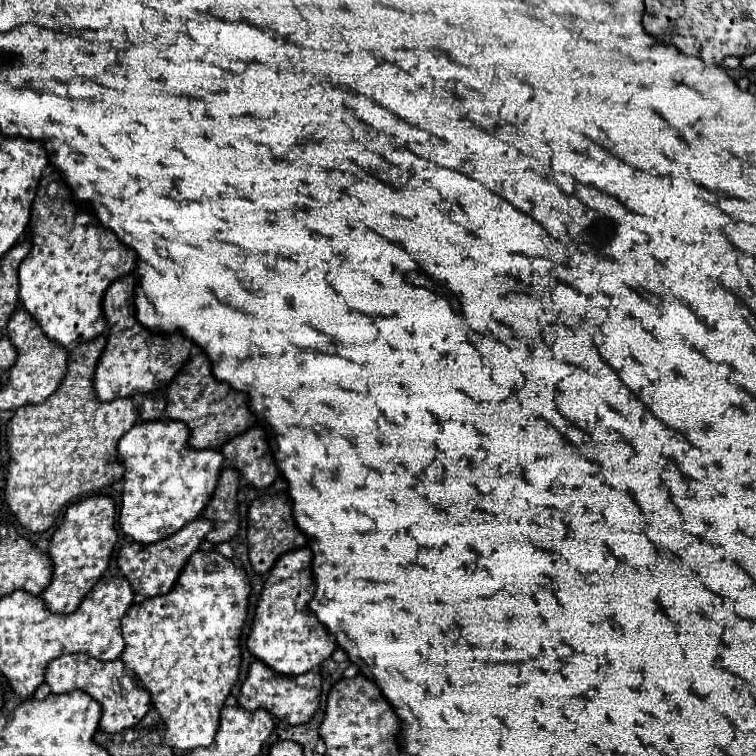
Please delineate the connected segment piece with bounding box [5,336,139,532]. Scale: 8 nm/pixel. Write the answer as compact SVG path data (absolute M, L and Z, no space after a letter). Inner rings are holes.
M99 336L93 338L93 342L83 342L81 346L75 346L69 352L69 370L59 390L51 394L43 404L21 406L7 426L11 462L7 472L5 494L11 512L31 532L43 532L51 528L61 516L61 512L67 508L67 504L123 478L125 466L119 460L117 442L139 420L139 408L133 404L131 398L115 398L111 402L97 400L93 378L95 378L95 366L101 358L101 352L105 350L105 344L107 336Z

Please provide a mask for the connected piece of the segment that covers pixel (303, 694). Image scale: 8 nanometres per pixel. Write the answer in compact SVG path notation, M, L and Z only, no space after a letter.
M255 660L249 668L247 680L241 686L239 706L247 710L267 708L277 720L295 726L295 724L307 724L315 716L315 712L319 710L319 700L321 700L321 674L317 670L305 672L297 678L285 678L283 674L273 674L269 666Z

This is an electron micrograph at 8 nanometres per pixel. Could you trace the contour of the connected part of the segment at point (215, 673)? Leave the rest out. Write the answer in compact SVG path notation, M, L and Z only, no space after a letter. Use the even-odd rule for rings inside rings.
M199 550L189 558L175 588L167 596L145 598L143 602L133 604L123 616L121 628L127 644L121 660L125 662L125 668L135 674L137 682L151 692L153 706L167 724L165 742L171 748L193 750L213 744L213 738L219 730L221 708L231 694L231 688L239 680L239 640L247 620L249 594L251 582L243 568L235 568L235 564L217 550Z

